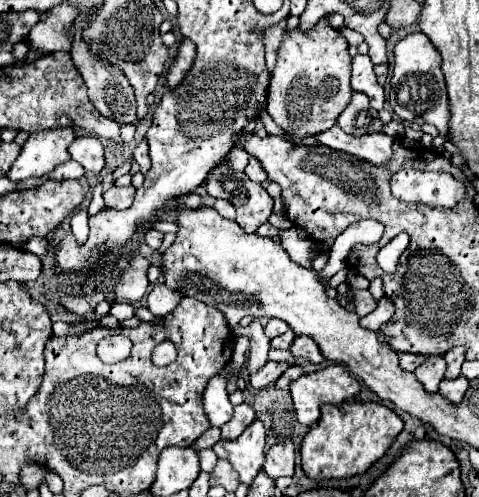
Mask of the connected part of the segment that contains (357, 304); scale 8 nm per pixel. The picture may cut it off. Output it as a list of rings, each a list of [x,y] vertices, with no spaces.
[[[354,290],[352,296],[354,296],[354,310],[358,316],[366,316],[372,310],[376,310],[376,306],[378,306],[378,302],[372,298],[370,290]]]

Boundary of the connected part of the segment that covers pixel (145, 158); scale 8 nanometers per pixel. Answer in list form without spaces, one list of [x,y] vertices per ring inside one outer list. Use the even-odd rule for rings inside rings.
[[[146,140],[140,142],[140,146],[134,150],[134,162],[140,164],[140,172],[146,174],[150,170],[150,156],[148,156],[148,144]]]

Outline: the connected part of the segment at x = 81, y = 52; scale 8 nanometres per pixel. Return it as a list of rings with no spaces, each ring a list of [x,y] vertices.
[[[76,36],[72,40],[72,60],[76,64],[76,68],[80,70],[86,86],[88,86],[88,98],[90,102],[96,106],[98,112],[102,112],[106,118],[112,118],[116,120],[118,124],[138,124],[138,116],[136,116],[136,100],[134,100],[134,90],[132,86],[128,84],[124,72],[116,66],[110,66],[110,64],[104,64],[100,62],[90,50],[88,46],[80,40],[80,36]]]

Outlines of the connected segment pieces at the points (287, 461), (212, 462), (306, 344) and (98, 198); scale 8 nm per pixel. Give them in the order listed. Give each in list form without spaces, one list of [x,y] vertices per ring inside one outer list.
[[[282,442],[274,444],[266,452],[266,462],[264,462],[264,472],[276,480],[280,476],[294,476],[294,444],[292,442]]]
[[[200,450],[198,456],[200,456],[200,468],[202,468],[202,472],[212,474],[212,468],[216,466],[216,460],[218,460],[216,454],[212,450]]]
[[[296,336],[296,340],[292,342],[290,352],[292,352],[296,358],[304,358],[304,360],[314,362],[314,364],[318,364],[318,362],[324,360],[320,348],[318,348],[316,342],[314,342],[312,338],[308,338],[308,336]]]
[[[98,183],[93,190],[93,197],[87,209],[89,217],[96,215],[98,212],[101,212],[104,210],[104,208],[106,208],[103,199],[103,193],[104,192],[101,183]]]

